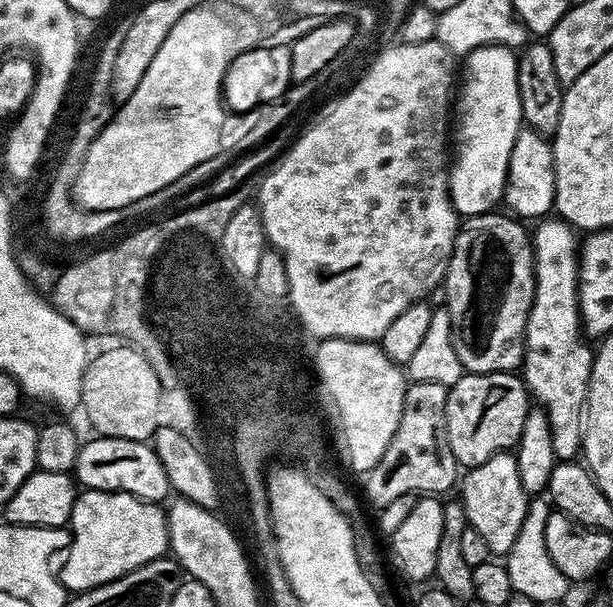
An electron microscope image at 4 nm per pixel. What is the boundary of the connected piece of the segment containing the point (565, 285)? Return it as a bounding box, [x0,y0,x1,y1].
[520,219,594,462]

